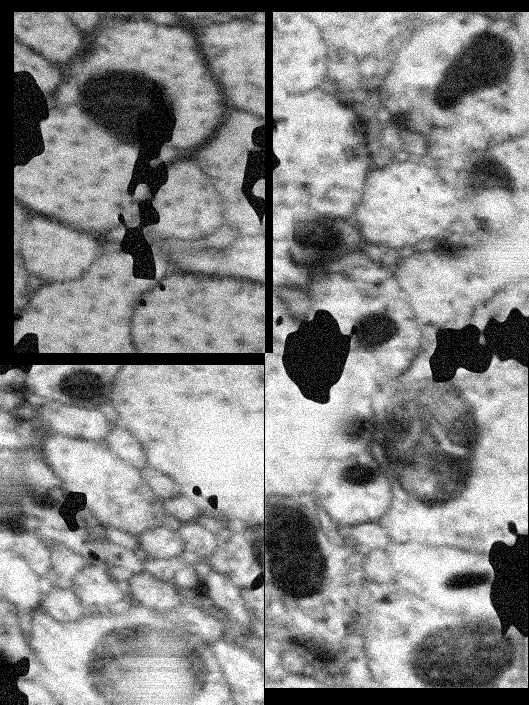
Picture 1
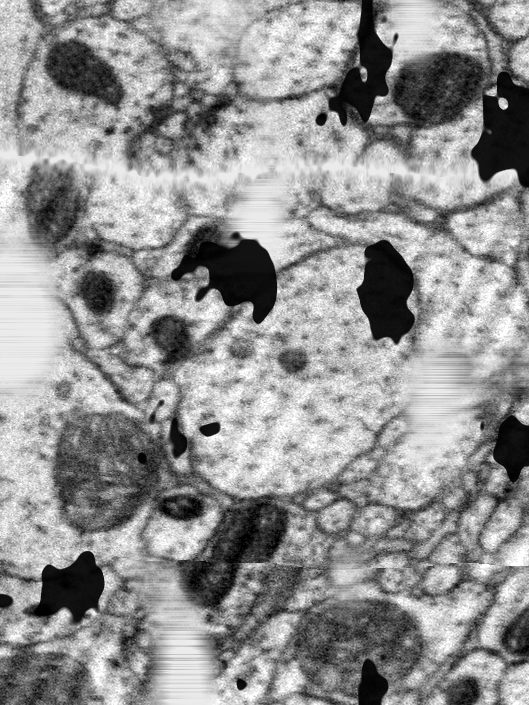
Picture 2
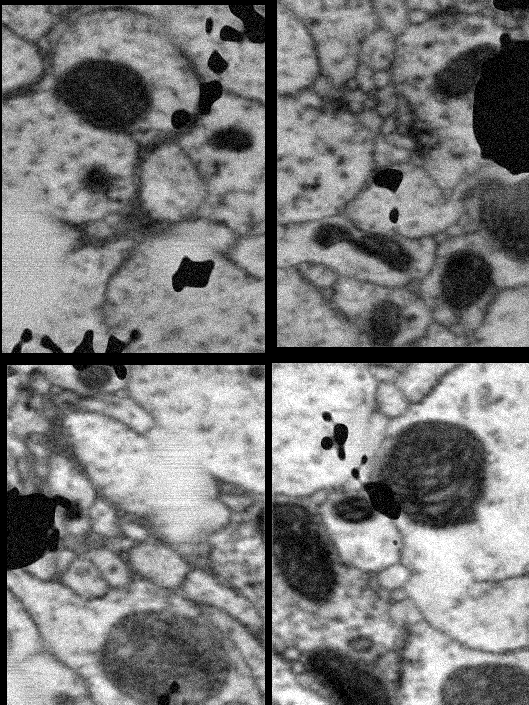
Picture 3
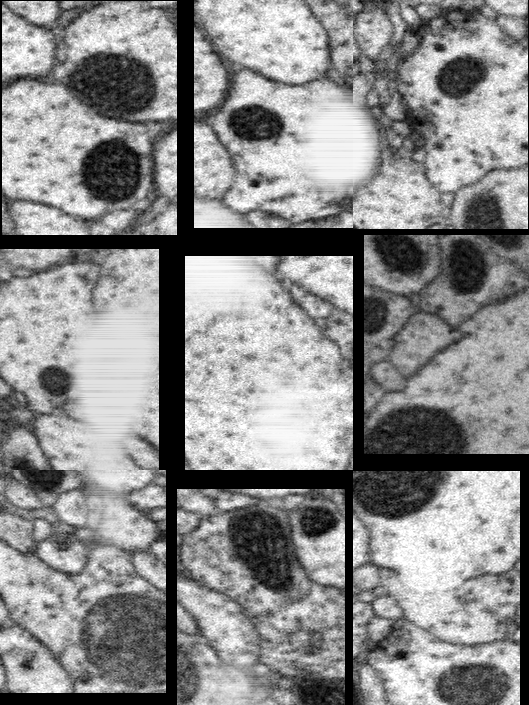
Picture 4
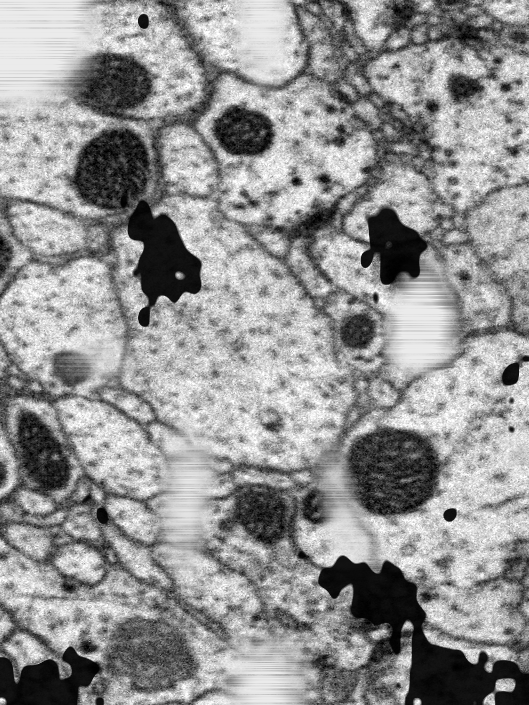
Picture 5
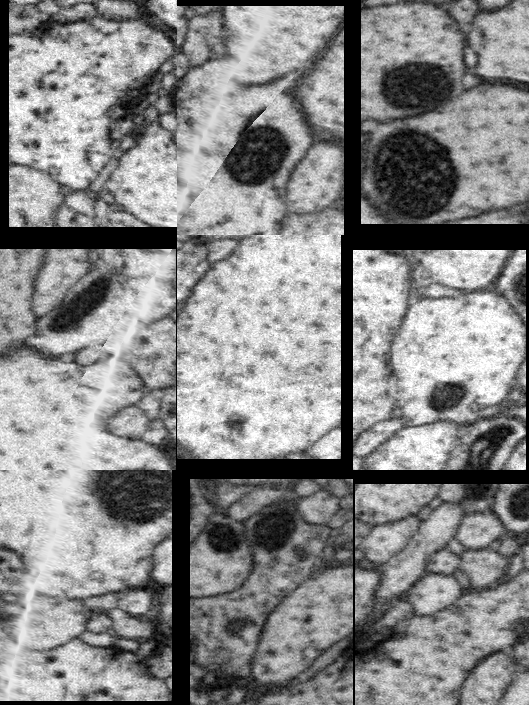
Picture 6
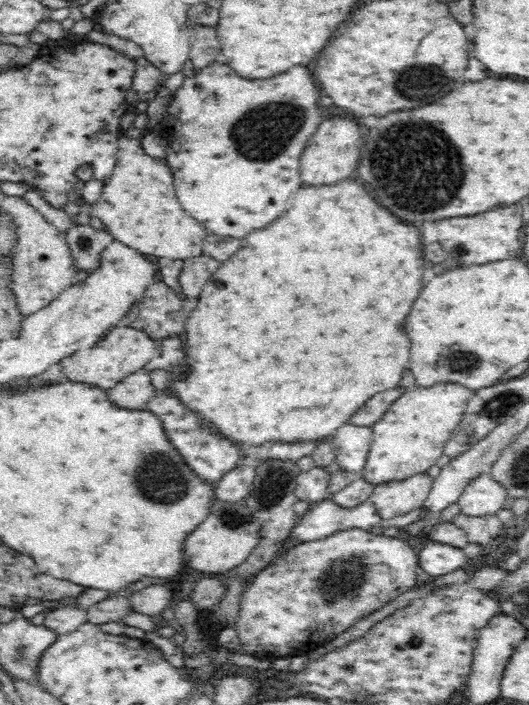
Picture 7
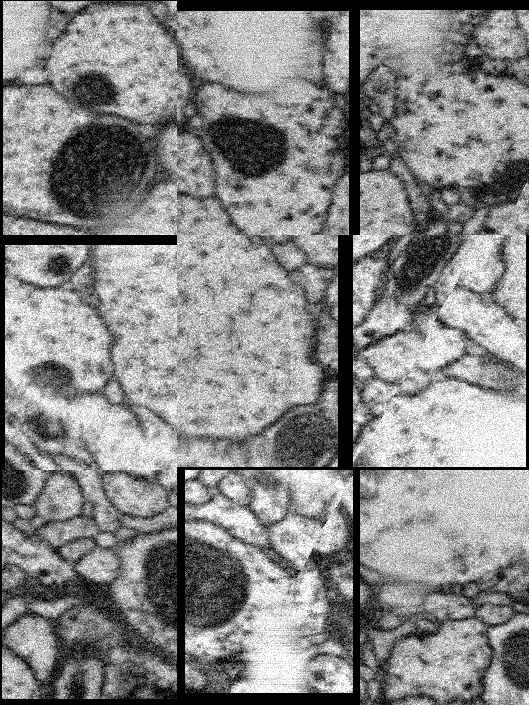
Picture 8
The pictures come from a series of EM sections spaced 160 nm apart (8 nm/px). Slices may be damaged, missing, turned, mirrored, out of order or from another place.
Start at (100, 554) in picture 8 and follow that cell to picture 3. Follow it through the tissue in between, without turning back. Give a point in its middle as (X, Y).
(82, 577)

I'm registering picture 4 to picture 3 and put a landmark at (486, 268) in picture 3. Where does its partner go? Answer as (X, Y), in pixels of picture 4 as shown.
(474, 262)

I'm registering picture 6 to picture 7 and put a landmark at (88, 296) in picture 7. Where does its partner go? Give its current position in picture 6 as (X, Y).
(96, 293)

